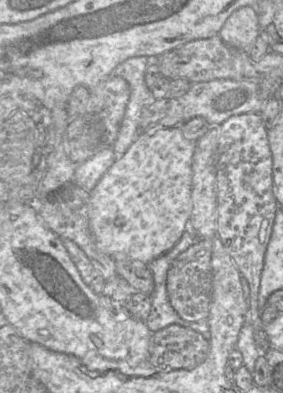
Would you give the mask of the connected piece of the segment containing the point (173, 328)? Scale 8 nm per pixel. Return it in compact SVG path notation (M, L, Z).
M171 324L152 333L147 362L160 371L193 369L206 359L208 350L209 342L200 333L177 324Z

